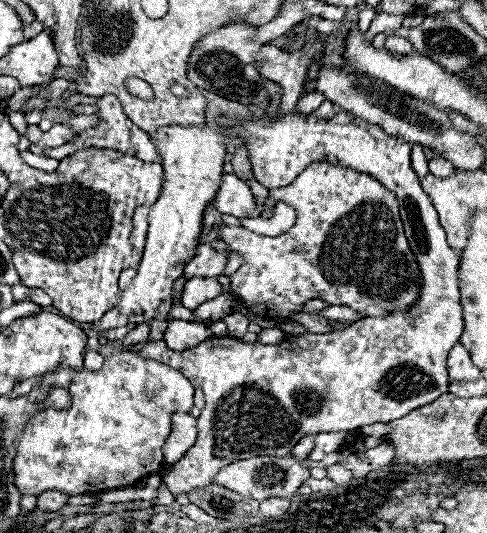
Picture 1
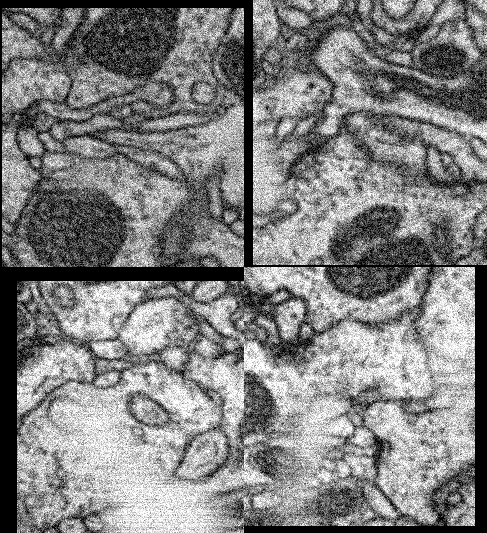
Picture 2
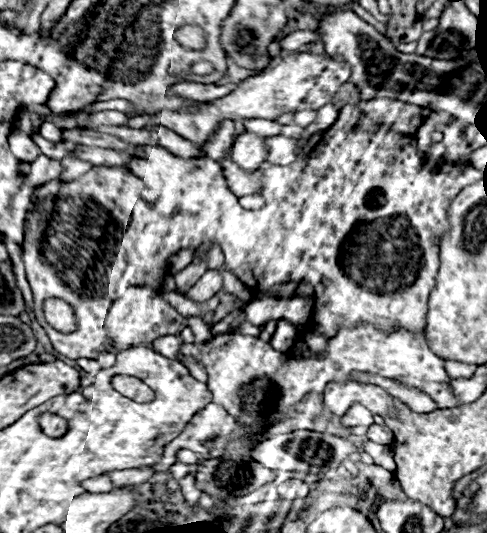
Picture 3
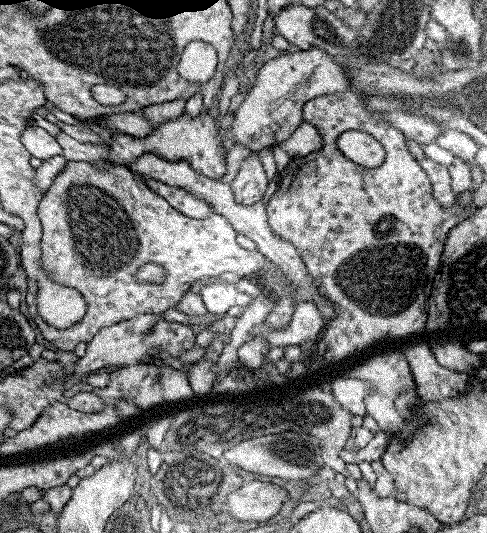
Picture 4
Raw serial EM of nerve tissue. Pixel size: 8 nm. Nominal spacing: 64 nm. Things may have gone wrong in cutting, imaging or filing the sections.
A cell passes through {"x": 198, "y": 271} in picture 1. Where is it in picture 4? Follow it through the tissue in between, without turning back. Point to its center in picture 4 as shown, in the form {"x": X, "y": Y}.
{"x": 192, "y": 305}

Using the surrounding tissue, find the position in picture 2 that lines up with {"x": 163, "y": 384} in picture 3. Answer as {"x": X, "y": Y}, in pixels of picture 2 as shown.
{"x": 174, "y": 402}

